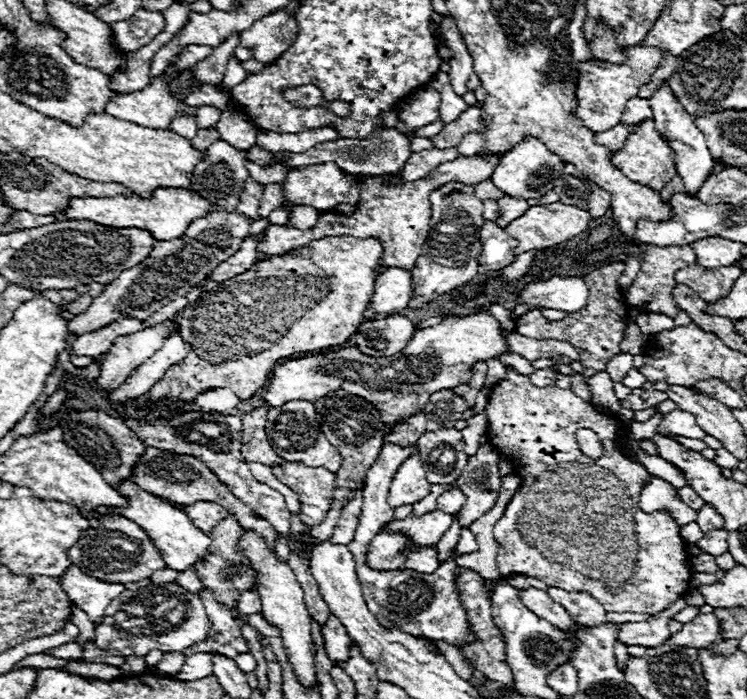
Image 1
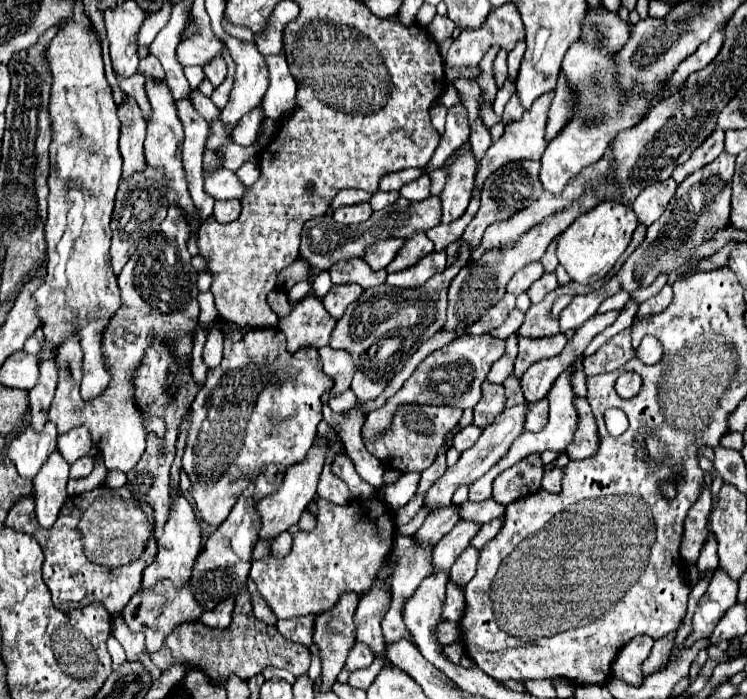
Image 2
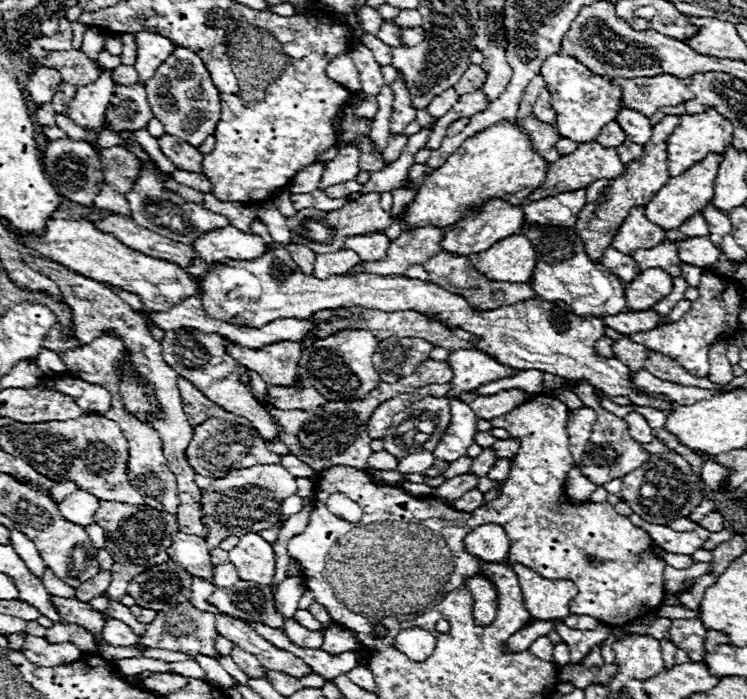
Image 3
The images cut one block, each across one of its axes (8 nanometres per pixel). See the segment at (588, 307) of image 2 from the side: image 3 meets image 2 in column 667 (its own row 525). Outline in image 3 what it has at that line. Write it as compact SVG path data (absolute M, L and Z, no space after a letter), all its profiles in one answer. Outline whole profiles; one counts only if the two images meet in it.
M258 464L252 468L244 468L244 470L232 470L232 474L228 474L226 478L216 480L206 492L202 492L202 510L204 510L204 522L208 526L208 550L214 550L224 538L228 536L244 536L248 530L268 530L278 522L280 516L280 506L282 500L286 500L288 496L296 494L296 478L284 470L284 466L280 464Z

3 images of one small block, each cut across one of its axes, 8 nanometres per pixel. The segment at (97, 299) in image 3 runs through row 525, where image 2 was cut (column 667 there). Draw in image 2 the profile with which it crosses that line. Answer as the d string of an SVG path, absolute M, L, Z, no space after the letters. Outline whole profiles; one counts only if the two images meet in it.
M668 178L660 184L650 184L648 188L644 188L644 192L640 192L632 204L634 212L638 214L638 220L646 226L650 226L666 208L666 204L670 202L670 198L674 196L678 184L674 182L674 178Z

